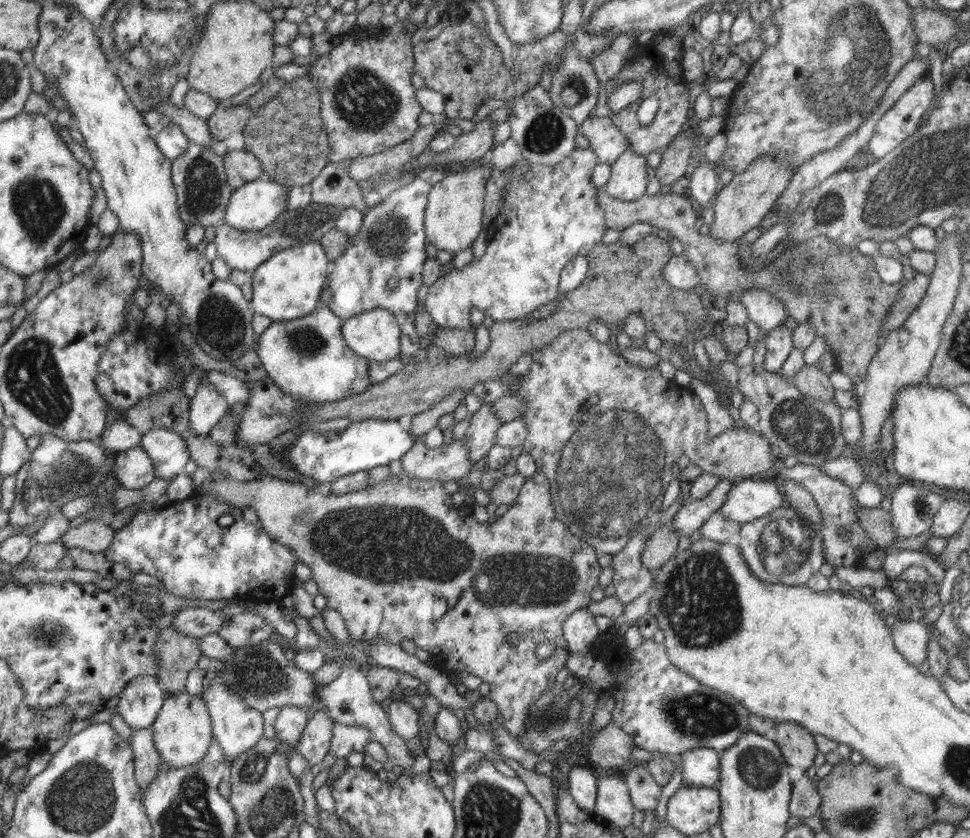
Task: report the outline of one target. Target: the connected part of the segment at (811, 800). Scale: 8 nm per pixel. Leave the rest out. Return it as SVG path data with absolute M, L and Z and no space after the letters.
M804 774L800 779L791 783L791 799L789 814L806 819L816 814L821 803L820 793L812 778Z

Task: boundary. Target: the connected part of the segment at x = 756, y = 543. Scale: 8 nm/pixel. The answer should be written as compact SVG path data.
M787 504L762 518L742 524L740 536L737 546L748 568L762 581L803 586L825 563L825 546L818 527Z

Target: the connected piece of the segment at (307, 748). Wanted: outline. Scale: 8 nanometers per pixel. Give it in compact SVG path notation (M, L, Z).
M323 710L309 716L302 736L296 744L296 750L308 761L308 768L321 765L328 754L335 722Z

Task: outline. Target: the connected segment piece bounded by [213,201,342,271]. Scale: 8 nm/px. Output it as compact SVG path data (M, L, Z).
M311 201L309 205L301 209L290 209L287 206L272 224L262 230L238 230L224 222L215 227L216 235L213 242L217 246L217 256L234 270L255 270L258 265L281 250L319 241L323 234L336 226L336 219L341 211L340 207Z

